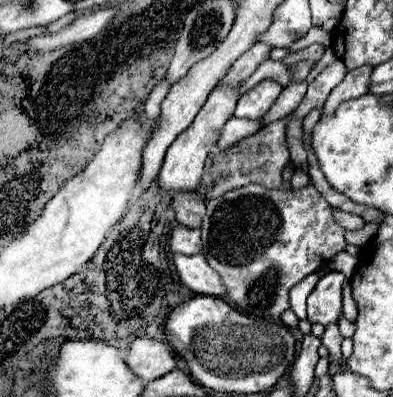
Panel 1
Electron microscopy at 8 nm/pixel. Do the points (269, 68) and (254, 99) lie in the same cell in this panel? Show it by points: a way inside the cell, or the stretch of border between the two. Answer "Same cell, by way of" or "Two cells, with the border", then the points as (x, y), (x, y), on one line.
Two cells, with the border (241, 94), (248, 92), (250, 89), (252, 89), (252, 87), (255, 87), (260, 81), (269, 78), (276, 81), (276, 83), (282, 85), (283, 88)

